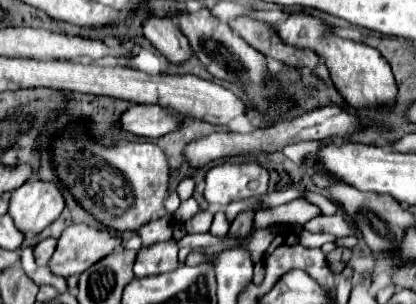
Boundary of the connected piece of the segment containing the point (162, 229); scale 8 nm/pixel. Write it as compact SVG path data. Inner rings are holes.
M162 218L162 220L152 220L148 222L148 226L142 226L138 230L140 238L142 238L142 246L154 246L158 242L168 242L172 240L172 220L170 218Z

